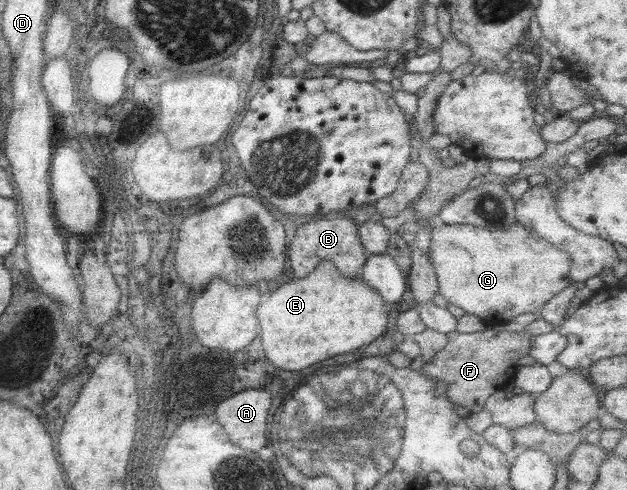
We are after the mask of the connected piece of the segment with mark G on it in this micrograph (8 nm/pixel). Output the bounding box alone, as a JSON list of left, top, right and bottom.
[429,223,570,327]

